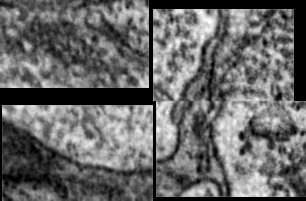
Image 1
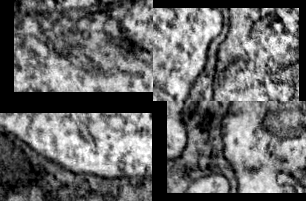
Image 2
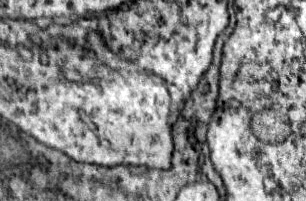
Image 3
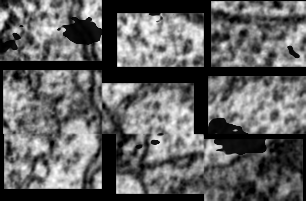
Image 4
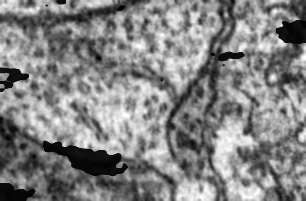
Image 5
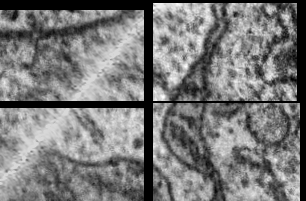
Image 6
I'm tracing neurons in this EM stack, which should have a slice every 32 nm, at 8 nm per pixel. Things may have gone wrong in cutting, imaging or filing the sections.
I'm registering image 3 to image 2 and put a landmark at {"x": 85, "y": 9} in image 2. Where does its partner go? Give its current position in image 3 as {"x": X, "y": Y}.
{"x": 72, "y": 16}

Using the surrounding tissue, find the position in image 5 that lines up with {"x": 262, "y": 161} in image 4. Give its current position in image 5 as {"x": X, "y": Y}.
{"x": 40, "y": 156}

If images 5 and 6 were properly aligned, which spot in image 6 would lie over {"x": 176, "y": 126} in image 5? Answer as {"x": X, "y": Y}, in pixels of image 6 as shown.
{"x": 175, "y": 123}

